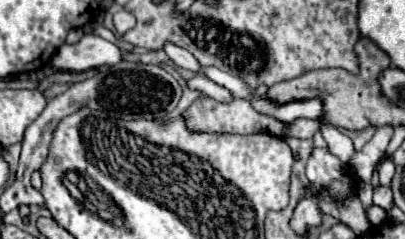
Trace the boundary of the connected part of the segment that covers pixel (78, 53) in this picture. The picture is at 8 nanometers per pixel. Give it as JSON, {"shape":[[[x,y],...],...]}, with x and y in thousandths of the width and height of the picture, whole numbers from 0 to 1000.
{"shape":[[[207,146],[183,188],[158,180],[128,238],[128,272],[163,297],[217,297],[252,272],[286,272],[296,255],[296,197],[242,146]]]}

